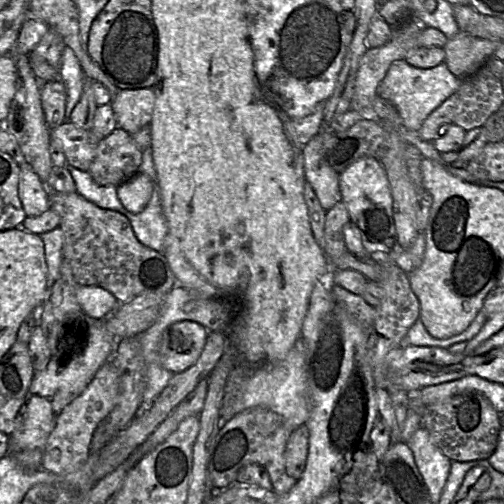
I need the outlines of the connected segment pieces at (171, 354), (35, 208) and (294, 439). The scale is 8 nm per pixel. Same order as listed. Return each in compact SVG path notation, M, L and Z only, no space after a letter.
M176 321L163 332L159 342L159 363L171 373L188 369L198 360L206 343L208 331L201 324Z
M27 164L21 165L18 194L27 217L40 216L51 209L48 188Z
M305 425L294 430L287 440L284 459L289 476L299 480L305 470L308 456L309 432Z

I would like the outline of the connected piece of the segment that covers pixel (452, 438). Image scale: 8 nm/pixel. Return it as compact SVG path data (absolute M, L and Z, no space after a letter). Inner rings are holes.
M465 392L426 406L422 427L451 461L469 462L489 459L497 447L502 423L500 413L487 397L479 392Z

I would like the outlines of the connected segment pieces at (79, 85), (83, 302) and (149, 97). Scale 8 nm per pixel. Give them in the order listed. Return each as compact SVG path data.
M68 46L63 50L59 73L60 80L66 88L65 119L69 121L74 107L81 98L85 74L74 51Z
M78 284L75 293L83 313L90 318L106 319L120 305L111 293L99 287Z
M152 88L119 90L111 102L120 128L131 136L152 121L155 94Z

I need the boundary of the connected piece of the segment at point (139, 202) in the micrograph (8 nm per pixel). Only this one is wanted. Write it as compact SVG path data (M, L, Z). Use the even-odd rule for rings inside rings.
M138 172L117 187L117 197L129 212L139 213L148 204L152 191L150 177Z

